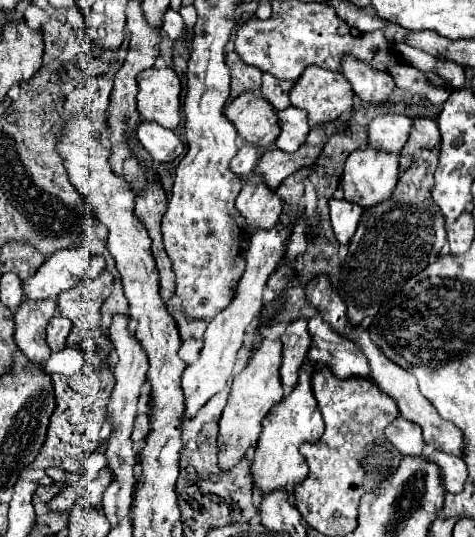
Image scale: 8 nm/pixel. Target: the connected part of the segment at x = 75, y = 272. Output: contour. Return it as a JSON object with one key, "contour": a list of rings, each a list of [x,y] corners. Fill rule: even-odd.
{"contour":[[[85,247],[65,249],[53,253],[39,271],[25,281],[25,299],[43,301],[57,299],[59,293],[73,289],[83,281],[89,265],[89,253]]]}

